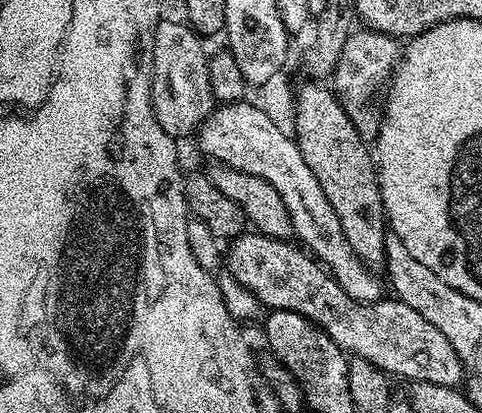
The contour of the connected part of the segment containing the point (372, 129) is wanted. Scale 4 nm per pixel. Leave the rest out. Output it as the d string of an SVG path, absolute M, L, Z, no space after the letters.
M360 27L346 39L346 44L342 46L342 51L330 74L330 88L336 94L338 103L342 103L342 111L350 115L354 131L358 131L358 135L362 135L362 139L366 142L375 142L380 134L380 120L384 117L382 102L386 97L386 86L391 82L392 72L400 62L401 52L402 45L397 38L376 33L367 27Z

